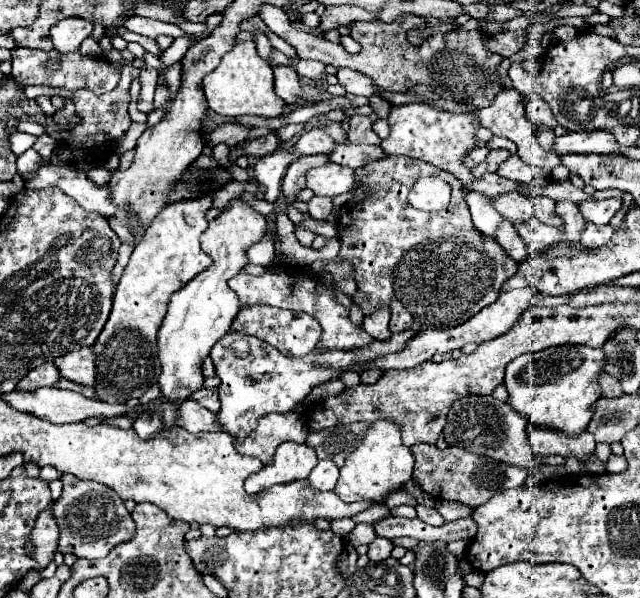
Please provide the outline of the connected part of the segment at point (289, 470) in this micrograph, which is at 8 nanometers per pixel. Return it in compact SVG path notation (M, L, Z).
M286 441L276 449L272 465L266 465L260 473L248 477L246 491L258 493L260 489L266 489L278 483L306 479L316 463L318 463L318 457L312 447L308 447L306 443L300 445L300 443Z

